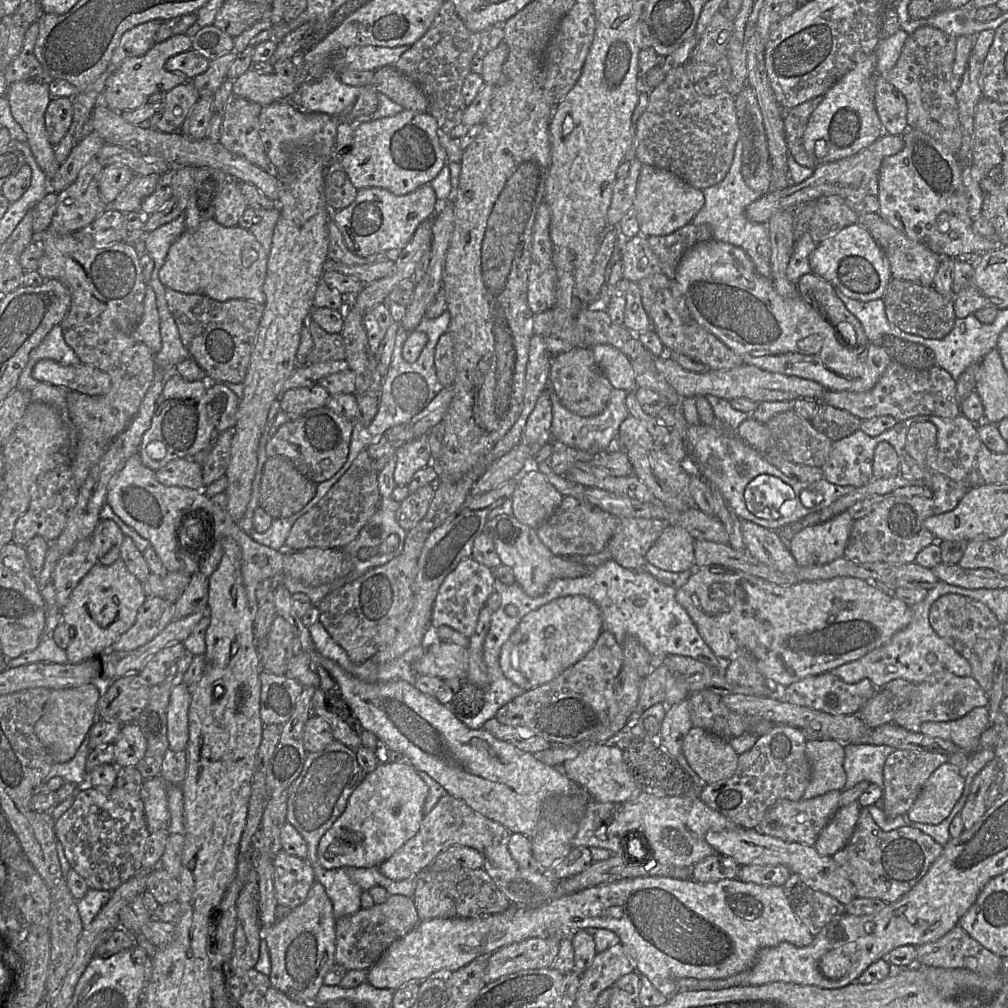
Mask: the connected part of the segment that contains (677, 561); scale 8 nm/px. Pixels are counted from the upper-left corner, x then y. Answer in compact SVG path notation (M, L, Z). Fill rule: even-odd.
M668 525L644 554L652 565L671 572L695 569L695 538L684 528Z

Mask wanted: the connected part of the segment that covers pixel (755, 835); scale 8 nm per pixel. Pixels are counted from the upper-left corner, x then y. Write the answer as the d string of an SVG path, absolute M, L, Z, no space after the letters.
M738 828L724 831L708 831L707 843L721 855L732 858L739 865L784 865L801 876L806 886L823 892L843 905L856 898L856 888L847 873L829 856L820 855L812 846L796 842L785 842L778 838L762 834L757 829Z

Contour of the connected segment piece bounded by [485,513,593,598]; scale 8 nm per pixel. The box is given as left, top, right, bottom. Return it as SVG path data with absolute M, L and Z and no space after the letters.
M503 513L489 520L485 526L485 532L492 537L501 564L511 568L516 582L532 598L541 596L555 579L577 578L592 572L593 568L587 567L571 557L553 554L541 542L535 528L521 523L513 514Z

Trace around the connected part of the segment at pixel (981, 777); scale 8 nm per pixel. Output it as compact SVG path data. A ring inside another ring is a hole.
M993 760L973 779L967 800L960 811L964 830L970 829L986 812L986 794L998 772L998 764Z

